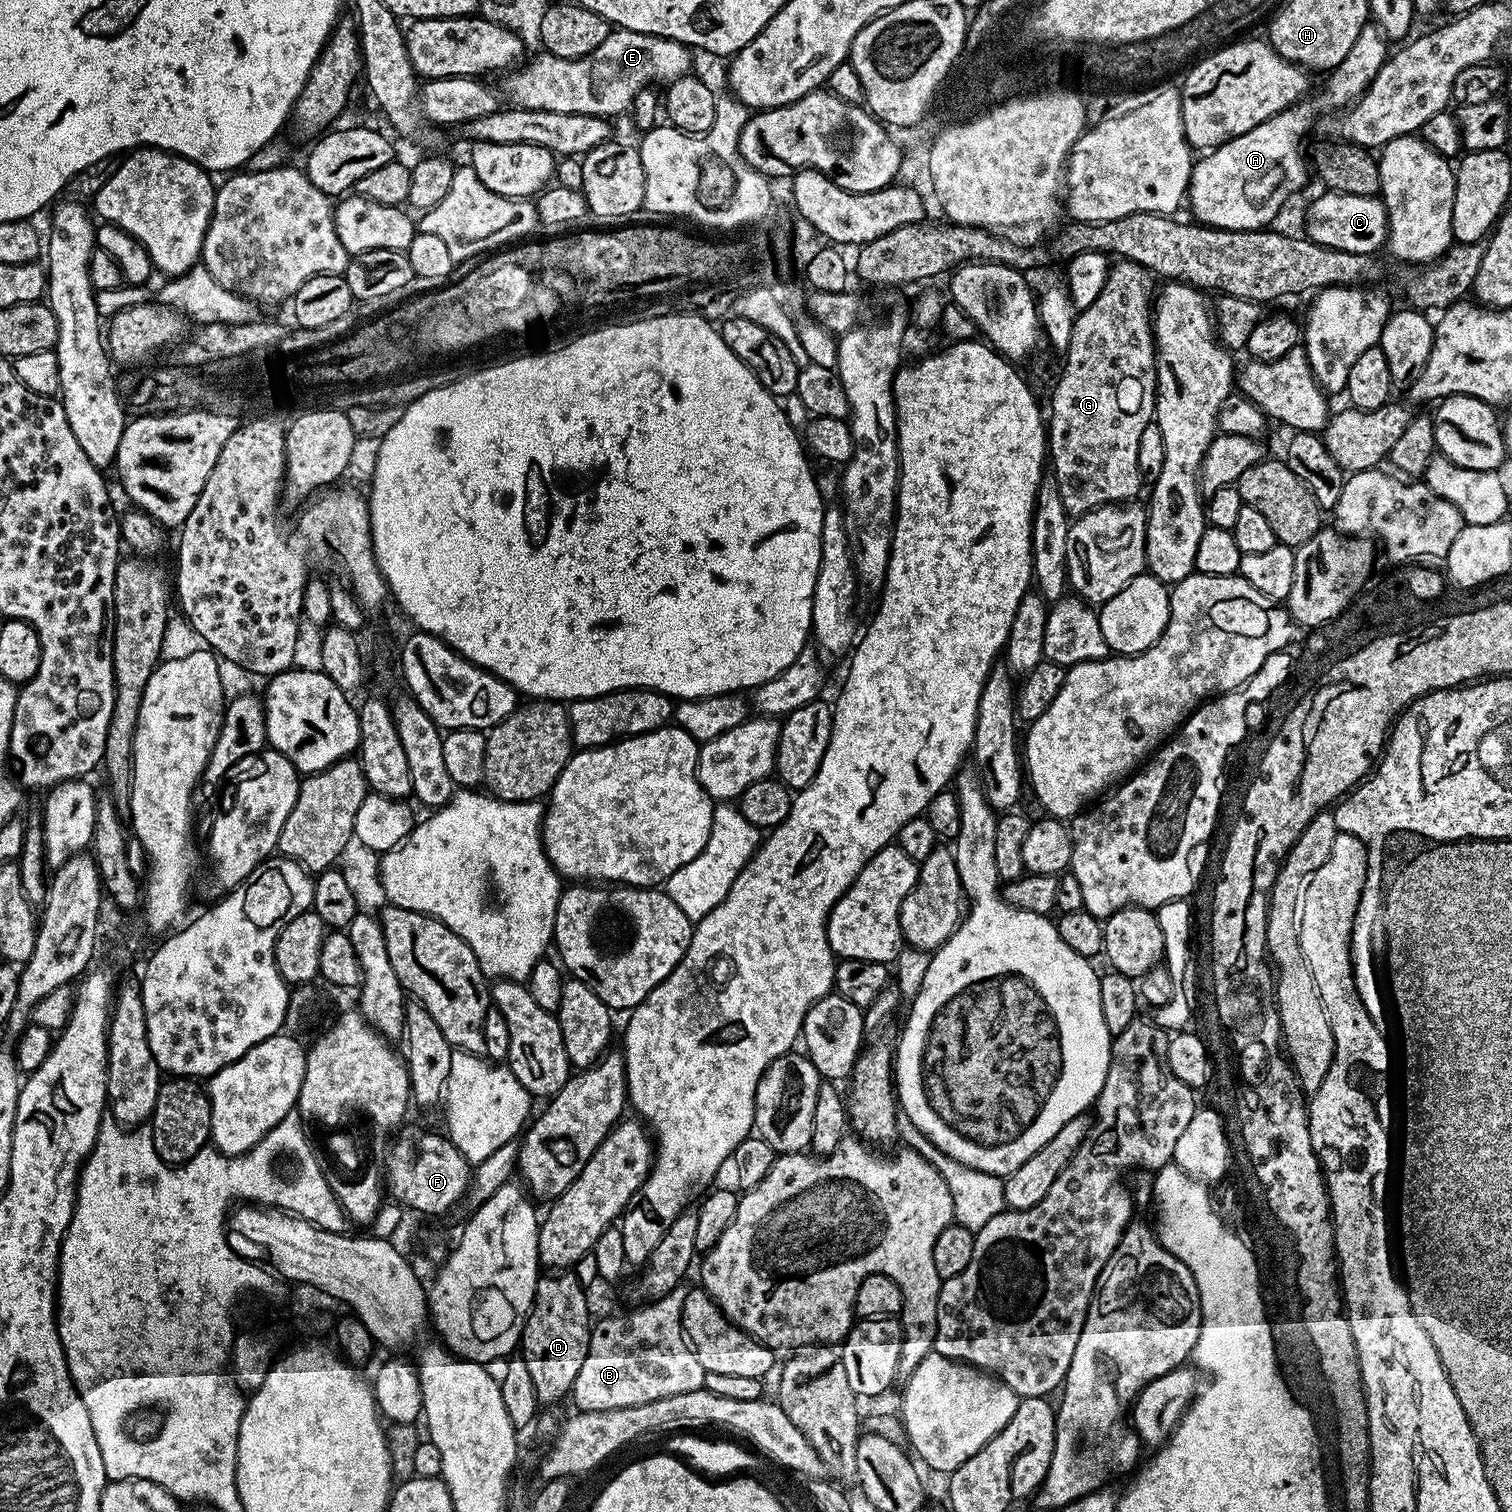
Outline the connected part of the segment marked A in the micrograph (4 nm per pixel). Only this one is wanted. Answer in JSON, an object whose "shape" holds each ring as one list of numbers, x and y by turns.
{"shape":[[1369,22,1364,25,1362,34,1358,34,1358,42,1350,46,1350,54,1342,58,1342,62,1336,68,1327,73,1328,81,1324,84,1324,92,1316,97,1299,100,1297,104,1291,104,1286,110,1274,114,1266,122,1254,126,1246,134,1236,136,1225,144,1219,144,1217,148,1211,149,1207,154,1195,161,1192,166,1192,176,1188,179,1188,191,1186,193,1187,203,1192,203,1192,212,1197,221,1210,228,1222,228,1226,231,1254,231,1256,229,1267,229,1272,223,1276,212,1290,195,1301,191,1309,183,1310,164,1304,161,1300,153,1300,136,1304,136,1312,128,1319,112,1332,112,1343,110,1359,100,1363,92,1368,89,1368,83,1378,74,1378,70,1384,65,1390,55,1389,41,1375,23]]}

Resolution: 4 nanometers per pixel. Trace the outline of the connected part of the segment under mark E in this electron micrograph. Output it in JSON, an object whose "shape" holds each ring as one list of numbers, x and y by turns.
{"shape":[[621,27,609,31,598,50,577,60,558,58,546,51,541,51,539,55,532,61,529,59,521,63,503,77,503,95,508,95,513,105,530,110,554,110,554,114,613,118,619,112,627,113,635,95,656,82,652,80,671,82,693,71,693,53,677,40,638,34]]}

